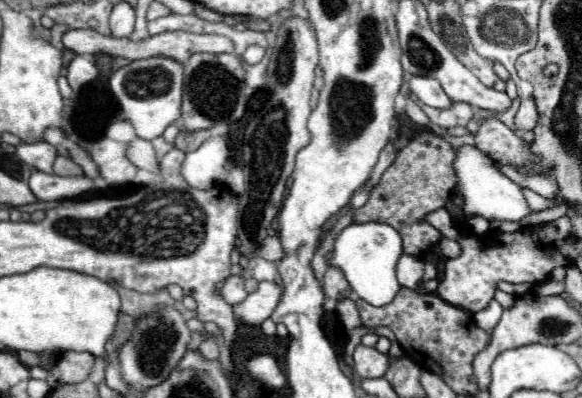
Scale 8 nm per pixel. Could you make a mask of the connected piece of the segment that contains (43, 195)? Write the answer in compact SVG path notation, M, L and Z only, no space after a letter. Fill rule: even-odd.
M33 171L29 179L29 187L39 201L63 201L79 197L93 189L93 181L85 175L81 177L59 177L43 171Z

